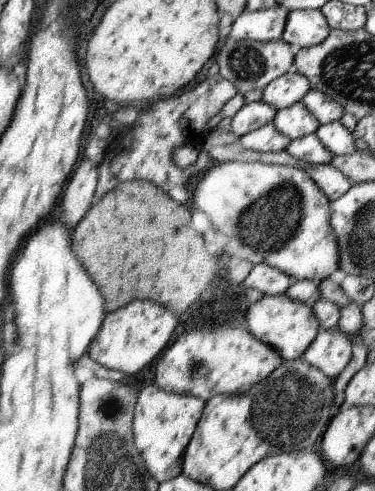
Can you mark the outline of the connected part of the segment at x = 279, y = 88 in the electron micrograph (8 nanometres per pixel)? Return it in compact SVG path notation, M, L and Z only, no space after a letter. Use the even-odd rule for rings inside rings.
M292 67L265 86L262 99L278 111L301 101L309 89L309 79Z

